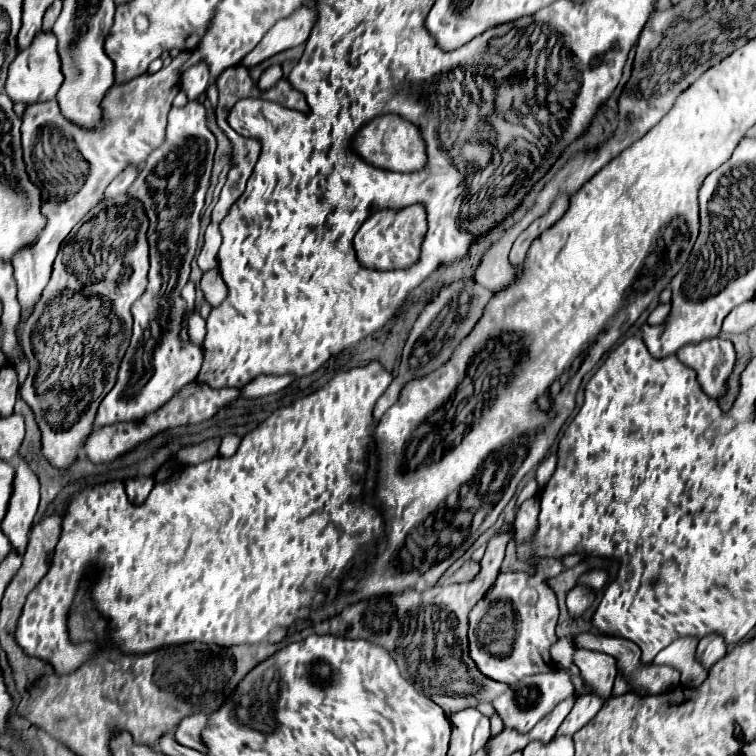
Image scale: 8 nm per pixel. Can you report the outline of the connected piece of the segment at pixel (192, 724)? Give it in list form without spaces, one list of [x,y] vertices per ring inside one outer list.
[[[194,714],[192,718],[184,718],[178,724],[174,736],[182,746],[188,746],[188,748],[194,748],[194,750],[206,754],[206,744],[202,742],[202,736],[200,736],[202,728],[206,728],[206,716]]]

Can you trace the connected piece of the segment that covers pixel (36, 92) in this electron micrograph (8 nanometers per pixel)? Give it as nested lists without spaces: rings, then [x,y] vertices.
[[[38,32],[34,36],[32,44],[26,50],[18,52],[14,62],[10,64],[4,90],[12,98],[12,102],[34,104],[34,102],[52,100],[52,98],[56,98],[56,92],[64,80],[60,68],[62,68],[62,64],[58,58],[58,40],[54,38],[52,32]]]

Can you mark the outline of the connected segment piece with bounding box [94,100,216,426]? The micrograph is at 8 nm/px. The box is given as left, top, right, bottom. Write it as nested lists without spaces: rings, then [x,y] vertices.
[[[192,100],[184,108],[172,108],[168,114],[164,144],[148,156],[138,178],[128,188],[128,194],[144,204],[150,220],[148,288],[132,306],[132,340],[120,362],[118,382],[98,406],[94,420],[96,426],[140,420],[148,412],[154,412],[166,404],[184,384],[198,376],[202,350],[192,342],[182,344],[178,340],[184,316],[184,300],[180,290],[188,282],[190,262],[198,244],[198,220],[206,190],[210,186],[214,150],[216,138],[206,126],[204,106]]]

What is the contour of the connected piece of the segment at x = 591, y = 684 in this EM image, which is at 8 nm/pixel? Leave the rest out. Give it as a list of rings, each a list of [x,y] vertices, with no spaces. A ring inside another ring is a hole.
[[[577,650],[574,653],[574,664],[580,668],[584,686],[588,686],[604,702],[612,698],[612,688],[618,672],[615,659],[600,652]]]

